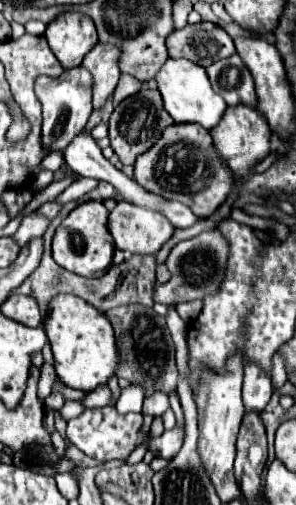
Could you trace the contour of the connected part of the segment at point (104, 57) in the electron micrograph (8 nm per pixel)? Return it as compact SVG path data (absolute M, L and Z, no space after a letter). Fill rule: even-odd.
M98 42L82 62L94 76L94 108L102 108L118 84L120 52L122 50L118 50L118 46Z

